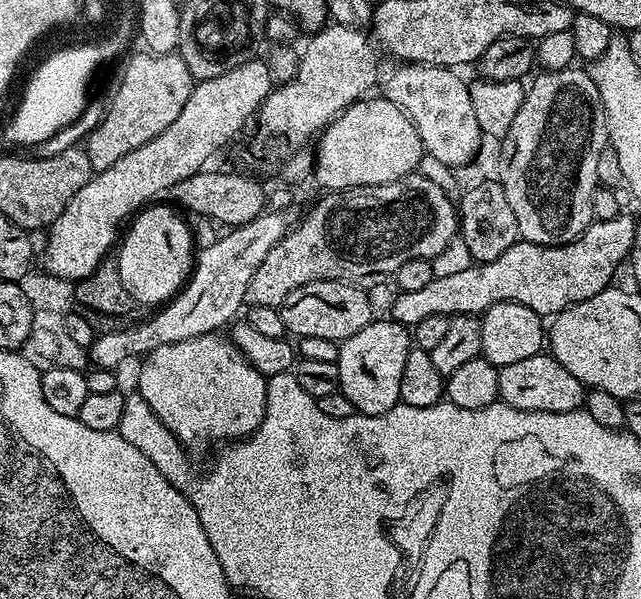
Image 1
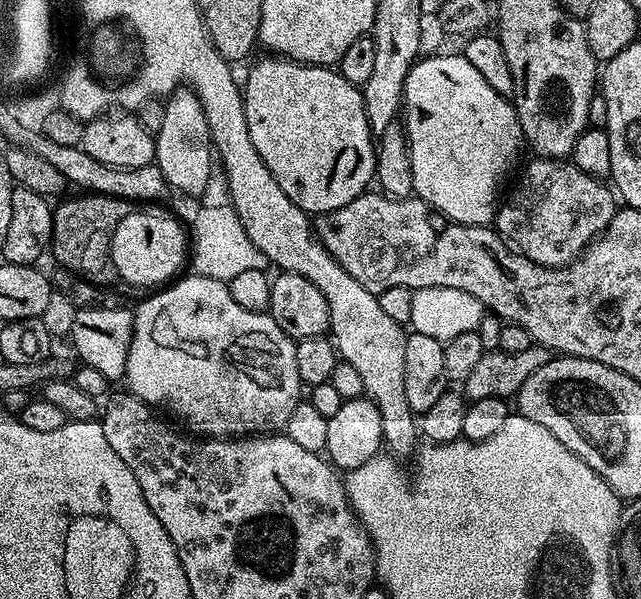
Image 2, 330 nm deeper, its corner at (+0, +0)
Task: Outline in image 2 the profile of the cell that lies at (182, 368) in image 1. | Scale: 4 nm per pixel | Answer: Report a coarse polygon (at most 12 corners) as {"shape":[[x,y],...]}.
{"shape":[[225,281],[135,305],[127,391],[208,438],[285,429],[296,345]]}

